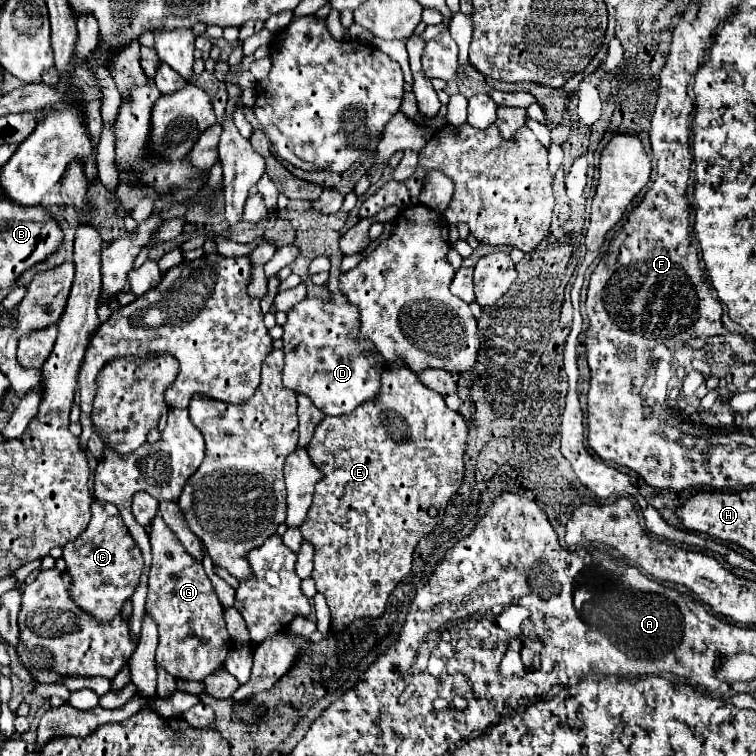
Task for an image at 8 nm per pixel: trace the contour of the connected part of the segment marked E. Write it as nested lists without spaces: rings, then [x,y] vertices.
[[[400,369],[400,371],[382,371],[382,389],[378,393],[378,397],[364,401],[358,409],[354,409],[354,413],[348,413],[346,417],[324,417],[324,421],[318,425],[318,429],[314,431],[314,437],[308,445],[310,457],[312,461],[324,471],[324,479],[316,485],[314,491],[314,501],[308,509],[308,517],[306,521],[300,525],[302,537],[306,541],[312,541],[316,547],[314,553],[314,571],[312,577],[316,581],[316,589],[326,597],[326,603],[330,607],[332,613],[332,631],[340,631],[344,627],[348,627],[352,621],[356,619],[364,619],[364,617],[380,617],[384,613],[388,595],[394,591],[394,587],[398,585],[398,581],[410,571],[412,567],[412,553],[414,547],[418,545],[418,541],[422,537],[426,537],[434,525],[440,521],[446,505],[452,501],[454,493],[458,491],[460,483],[462,483],[462,473],[464,473],[464,447],[466,447],[466,435],[468,435],[468,427],[464,417],[458,411],[452,411],[446,407],[444,397],[440,393],[434,393],[430,389],[426,389],[414,371],[410,369]]]

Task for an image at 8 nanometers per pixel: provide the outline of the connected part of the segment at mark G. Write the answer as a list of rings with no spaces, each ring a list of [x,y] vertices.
[[[160,509],[150,527],[154,559],[148,579],[146,611],[158,623],[160,633],[156,663],[174,679],[202,681],[210,673],[224,669],[224,661],[232,645],[232,639],[226,631],[222,605],[206,571],[202,569],[202,563],[194,561],[194,557],[188,557],[178,537],[174,537],[170,527],[162,521]]]

